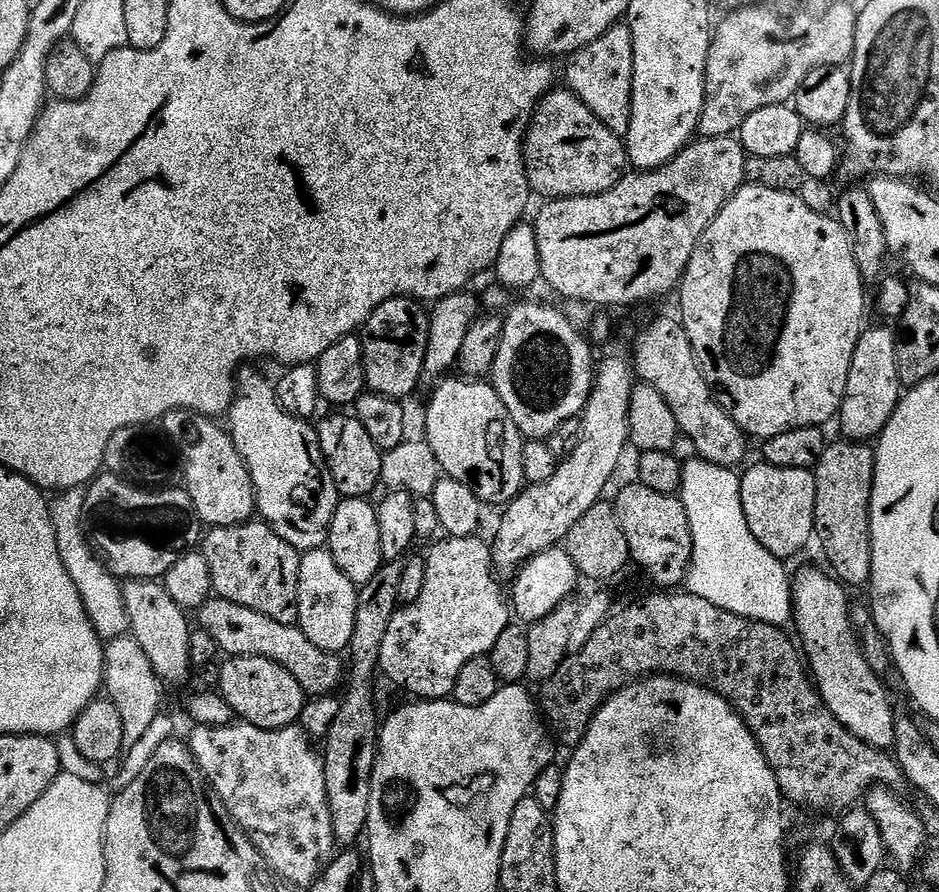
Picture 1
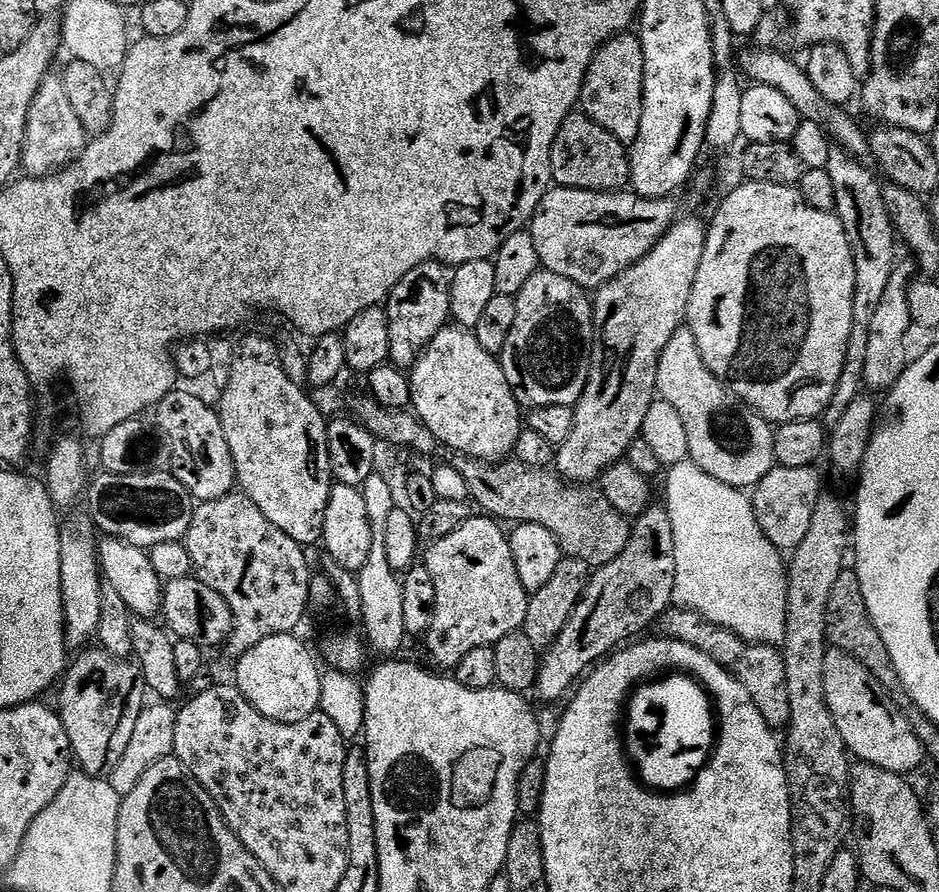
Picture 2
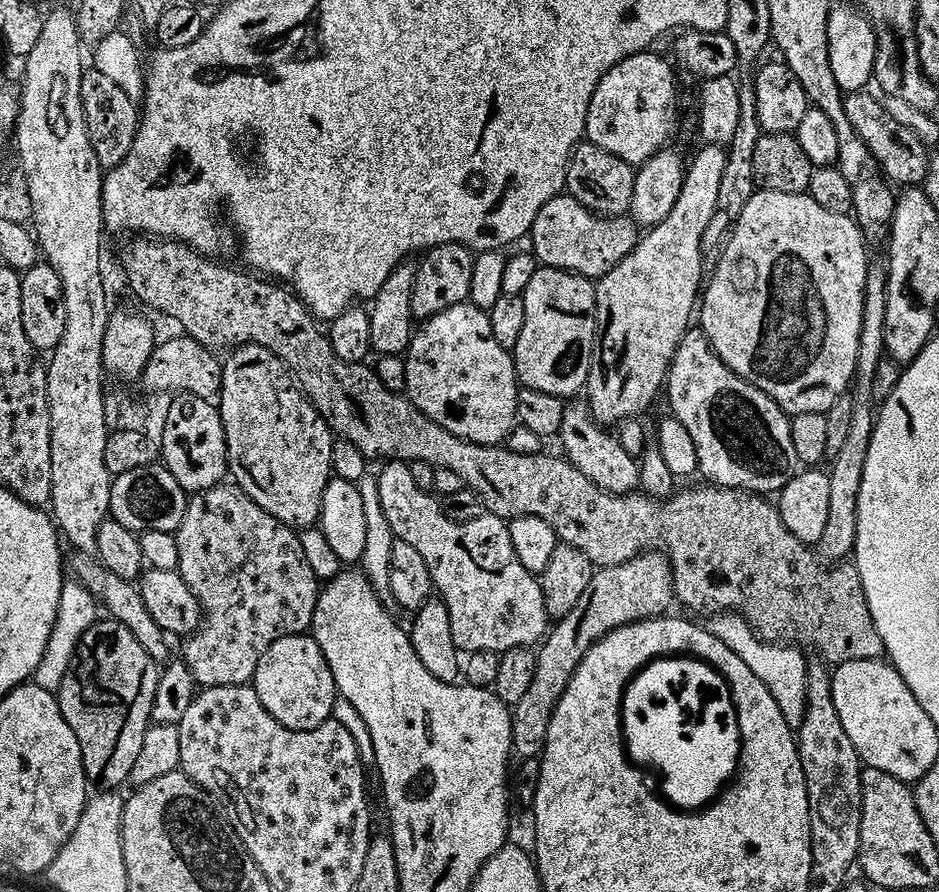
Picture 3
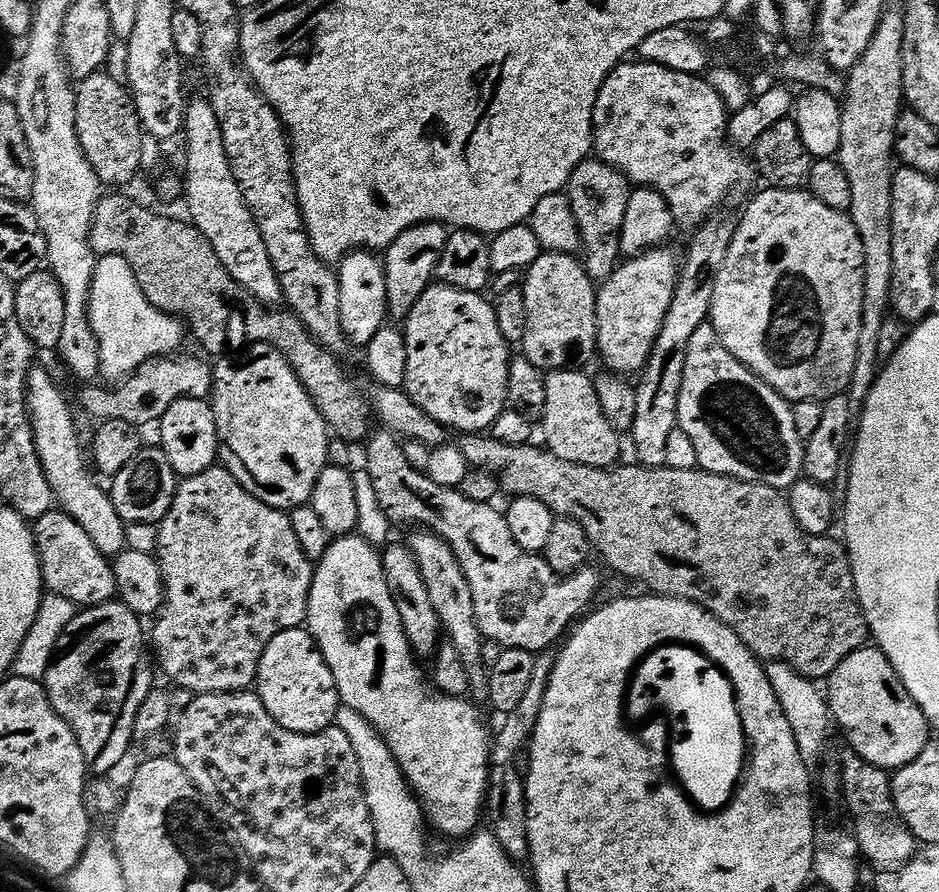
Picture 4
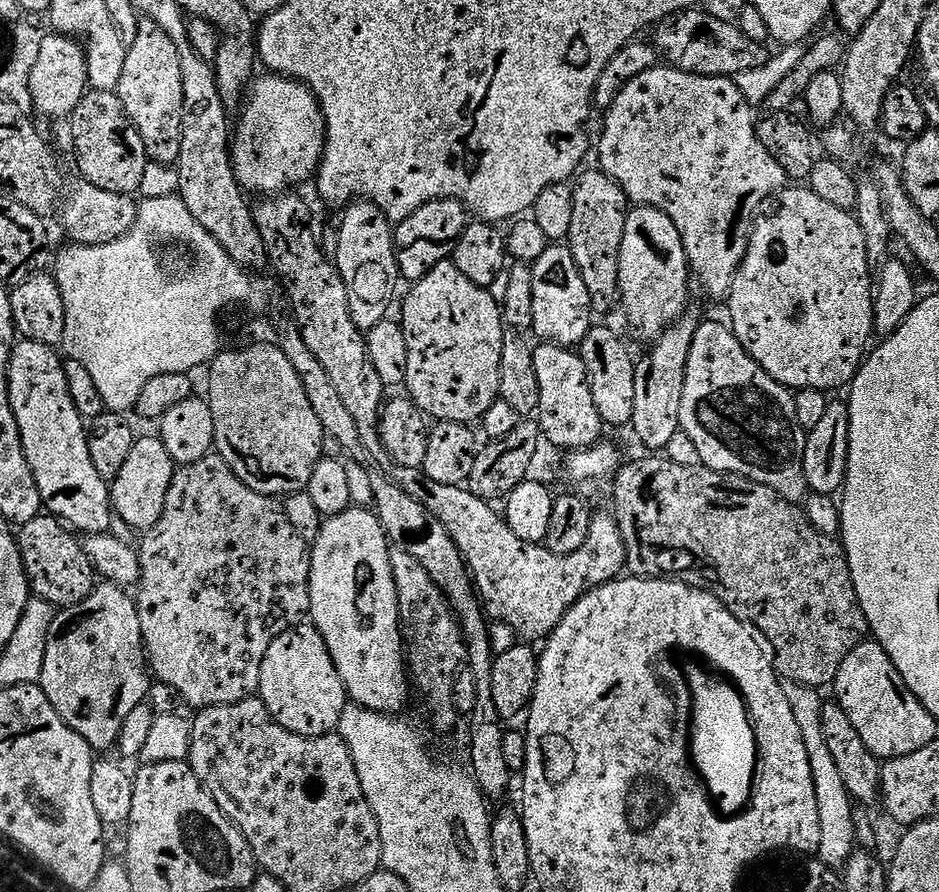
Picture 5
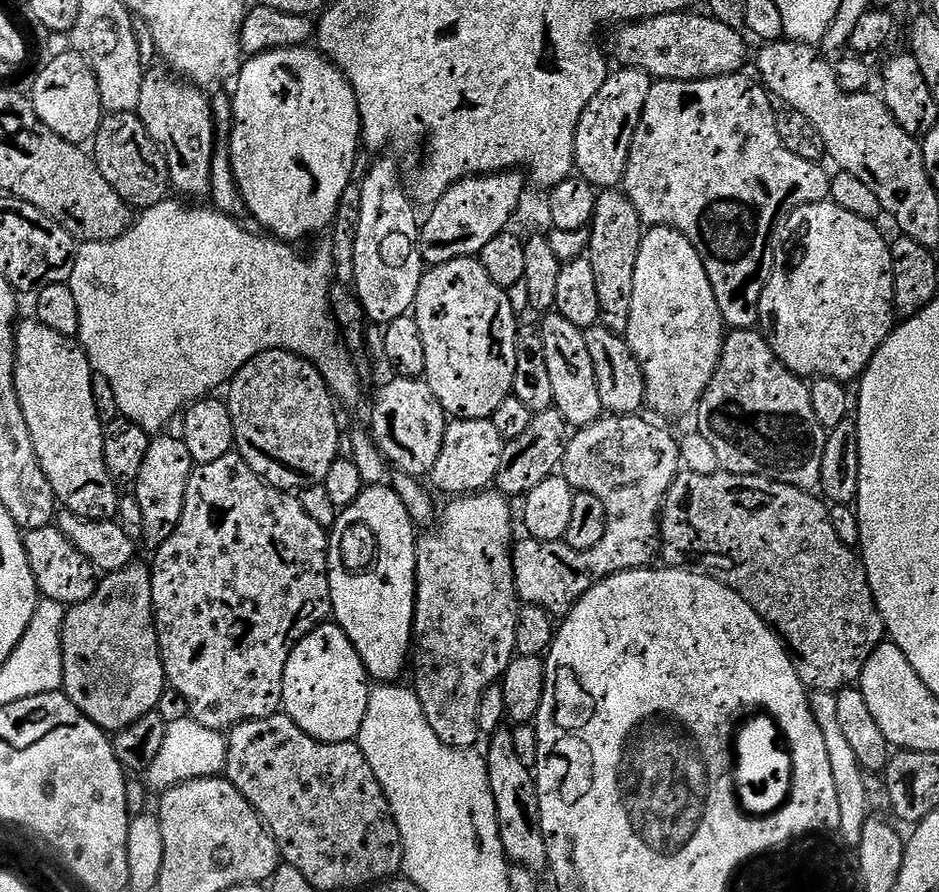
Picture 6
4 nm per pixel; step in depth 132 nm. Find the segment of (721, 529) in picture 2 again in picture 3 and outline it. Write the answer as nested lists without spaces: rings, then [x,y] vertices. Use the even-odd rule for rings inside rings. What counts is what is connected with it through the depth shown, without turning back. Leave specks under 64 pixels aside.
[[[724,614],[711,617],[709,620],[711,621],[707,621],[704,626],[707,631],[729,647],[734,654],[738,654],[738,658],[742,659],[742,662],[745,662],[746,666],[757,675],[758,680],[770,690],[788,724],[793,728],[799,727],[807,704],[808,662],[801,660],[790,648],[783,648],[773,642],[760,639],[742,616]]]

